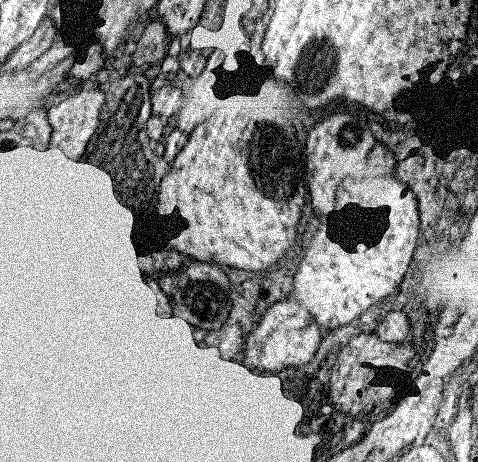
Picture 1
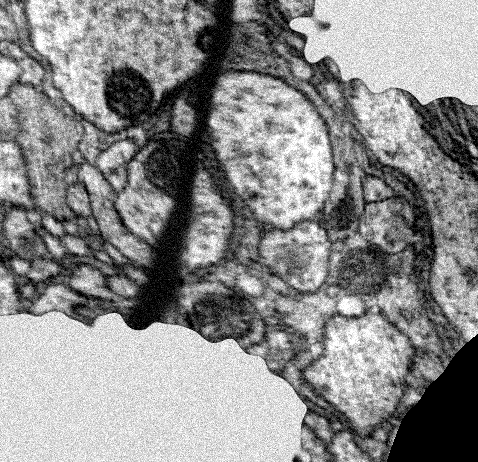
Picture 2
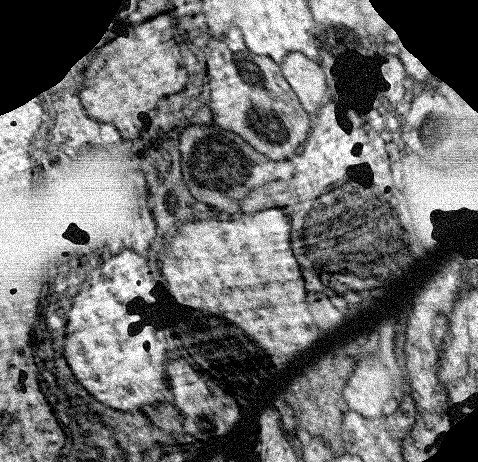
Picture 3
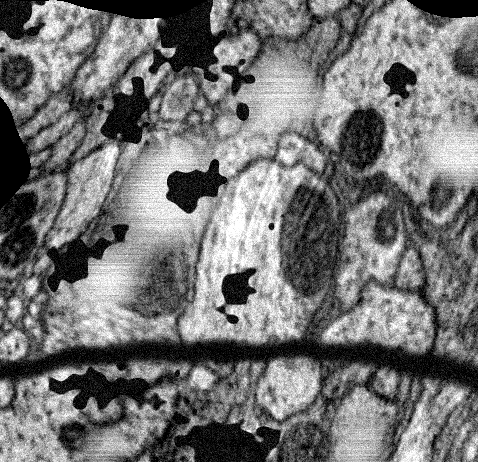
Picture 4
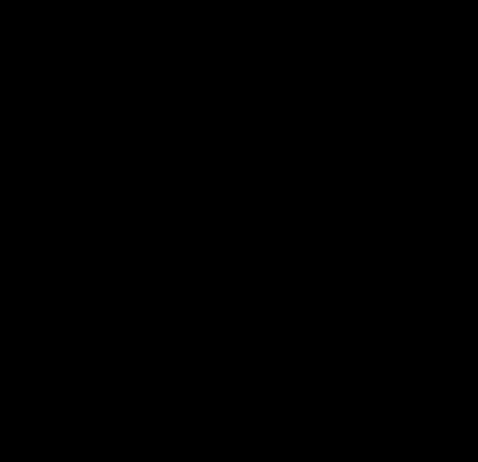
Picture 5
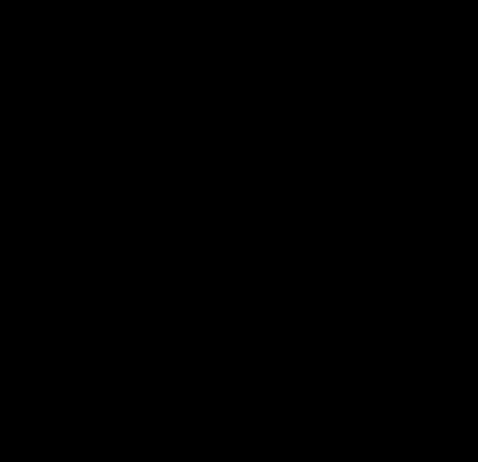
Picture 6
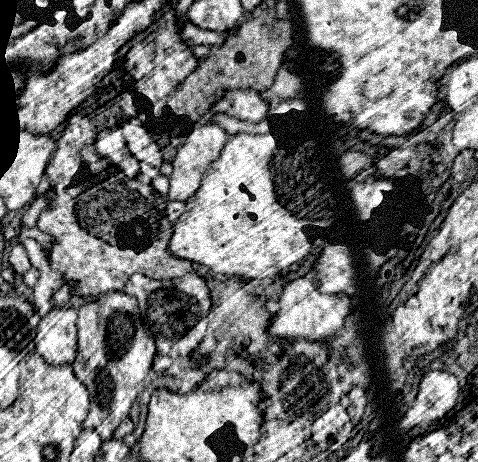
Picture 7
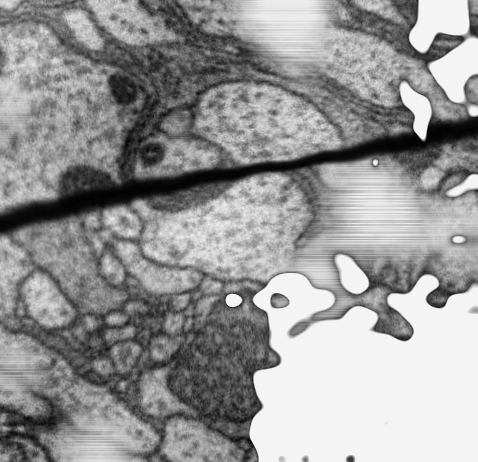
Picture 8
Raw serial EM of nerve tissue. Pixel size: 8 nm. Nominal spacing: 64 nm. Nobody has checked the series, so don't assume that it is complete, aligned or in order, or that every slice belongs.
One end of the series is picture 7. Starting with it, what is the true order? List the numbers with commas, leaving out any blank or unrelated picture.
7, 3, 8, 2, 4, 1

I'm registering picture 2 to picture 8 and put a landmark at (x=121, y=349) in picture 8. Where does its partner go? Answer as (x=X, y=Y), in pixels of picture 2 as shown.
(x=46, y=261)

